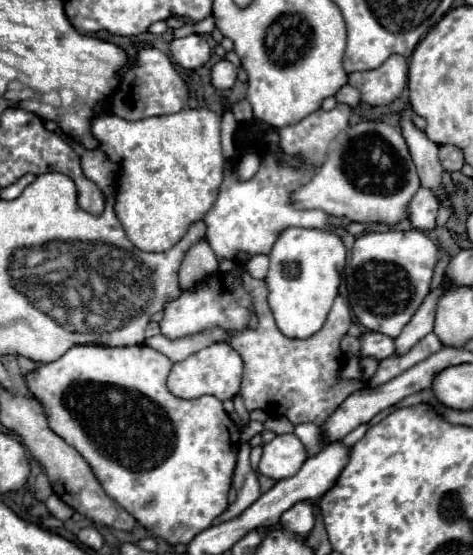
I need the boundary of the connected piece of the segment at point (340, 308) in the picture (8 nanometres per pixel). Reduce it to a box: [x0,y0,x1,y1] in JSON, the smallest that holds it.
[145,271,363,425]

